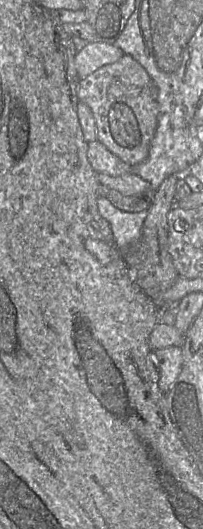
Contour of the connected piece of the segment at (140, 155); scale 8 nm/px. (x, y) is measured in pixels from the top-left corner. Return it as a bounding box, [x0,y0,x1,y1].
[77,55,158,167]

